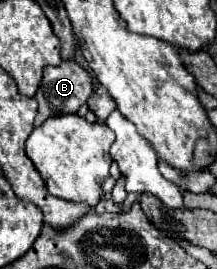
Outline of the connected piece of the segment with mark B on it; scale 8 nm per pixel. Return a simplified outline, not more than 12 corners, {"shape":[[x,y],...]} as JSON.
{"shape":[[77,61],[47,65],[35,127],[75,113],[93,77]]}

